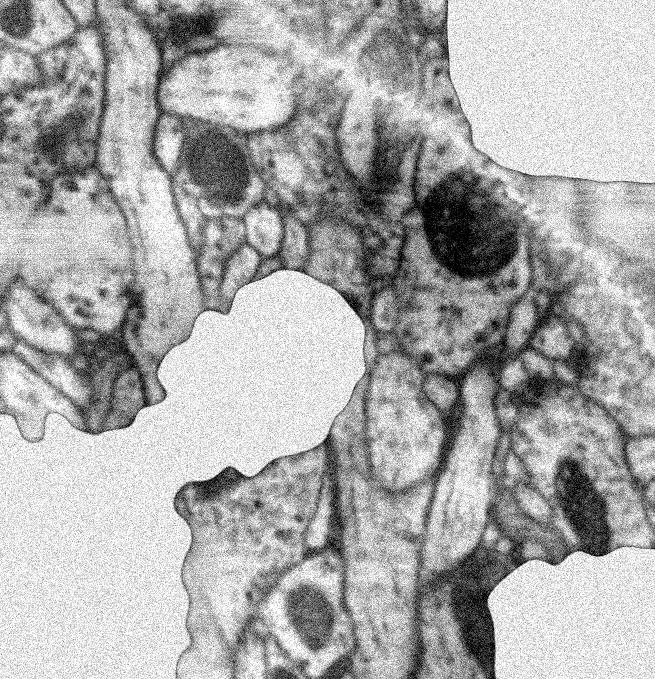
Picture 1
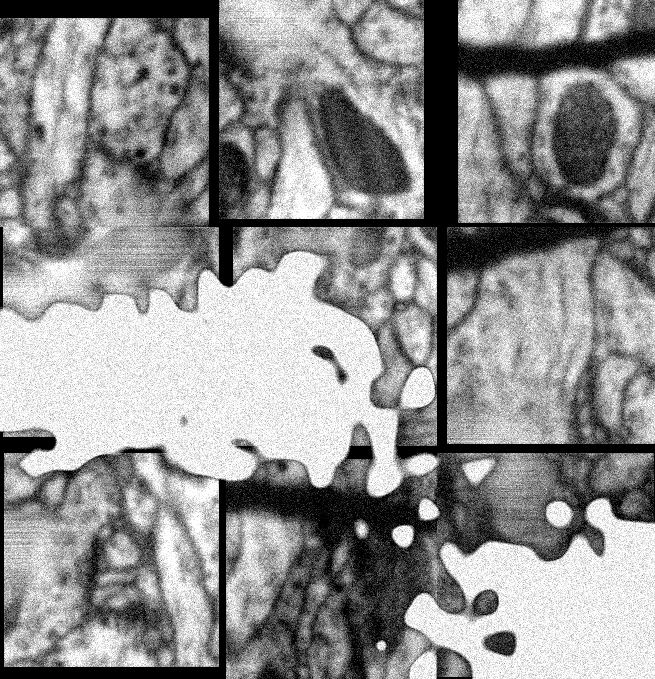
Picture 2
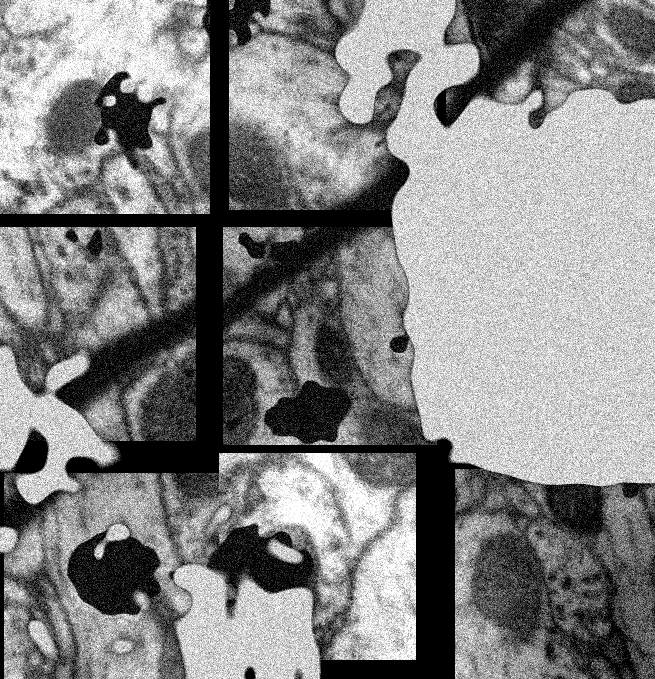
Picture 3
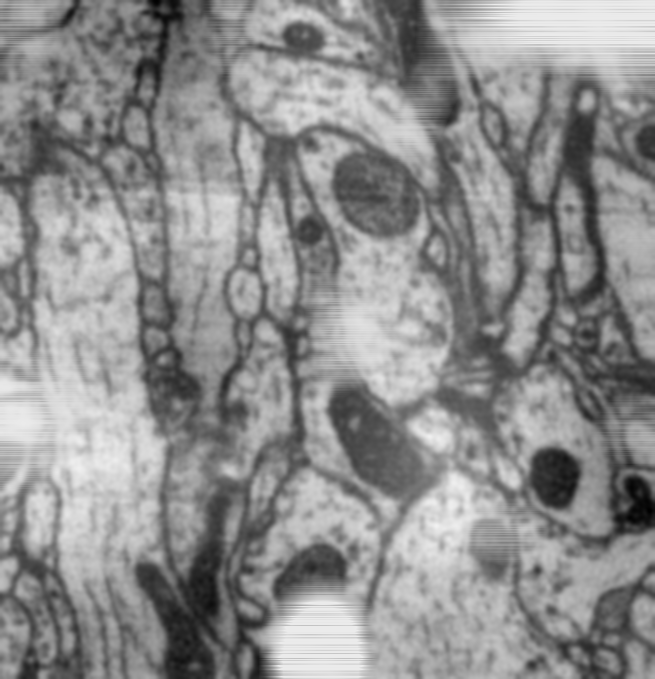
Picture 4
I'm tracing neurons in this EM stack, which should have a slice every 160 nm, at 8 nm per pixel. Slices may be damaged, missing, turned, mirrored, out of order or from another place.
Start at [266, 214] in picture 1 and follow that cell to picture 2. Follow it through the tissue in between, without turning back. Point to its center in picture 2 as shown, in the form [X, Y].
[401, 275]

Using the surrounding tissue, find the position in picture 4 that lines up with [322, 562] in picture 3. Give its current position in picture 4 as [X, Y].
[343, 585]

